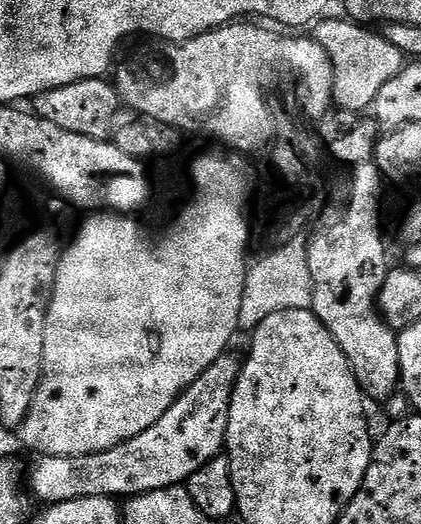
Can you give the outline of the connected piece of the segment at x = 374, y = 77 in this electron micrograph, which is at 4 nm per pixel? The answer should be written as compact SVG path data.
M323 18L314 25L313 39L325 50L333 66L334 107L344 108L347 112L363 112L372 107L381 86L393 78L405 66L405 57L393 42L389 42L378 31L352 22L350 19L327 20Z

